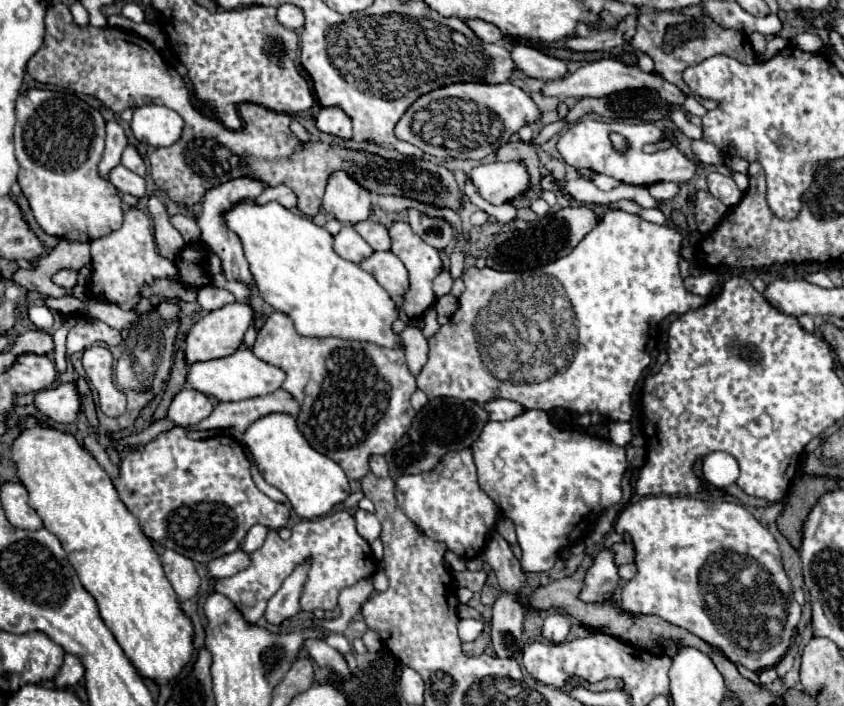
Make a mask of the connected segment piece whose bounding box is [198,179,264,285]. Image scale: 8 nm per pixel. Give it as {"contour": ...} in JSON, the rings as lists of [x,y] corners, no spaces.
{"contour":[[[236,179],[236,181],[228,181],[224,185],[218,185],[214,189],[210,189],[204,197],[204,203],[202,203],[202,213],[198,217],[198,227],[202,231],[202,241],[222,259],[222,273],[226,279],[230,281],[242,281],[246,285],[250,285],[254,279],[252,279],[252,273],[248,269],[248,261],[244,257],[244,251],[242,251],[242,243],[240,243],[240,237],[230,231],[224,223],[224,213],[228,213],[232,207],[236,207],[238,203],[242,201],[256,201],[256,197],[262,193],[264,185],[260,185],[260,181],[252,181],[252,179]]]}

